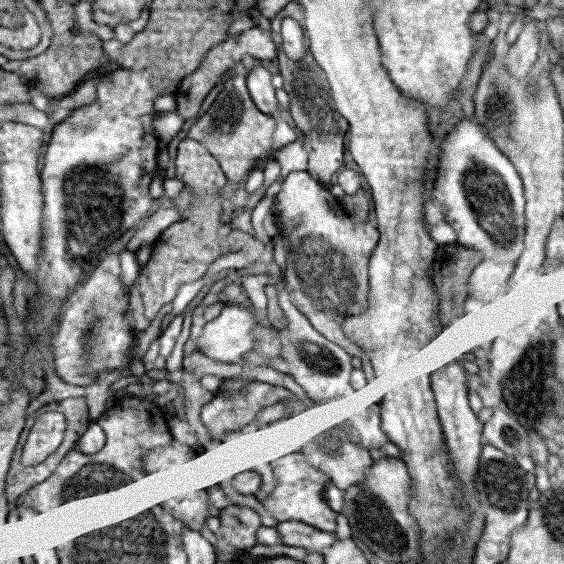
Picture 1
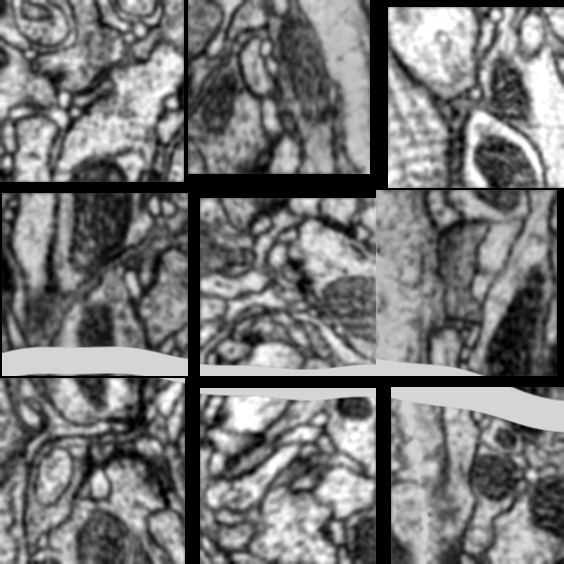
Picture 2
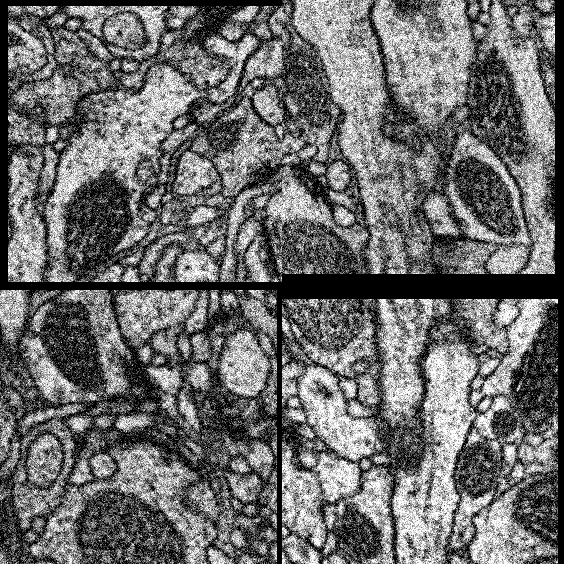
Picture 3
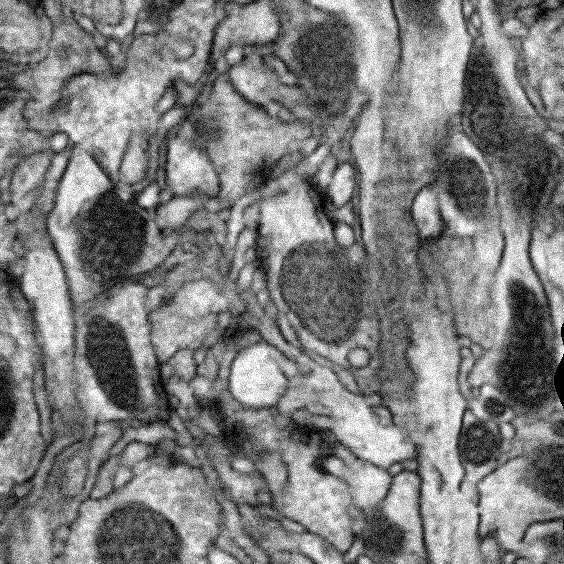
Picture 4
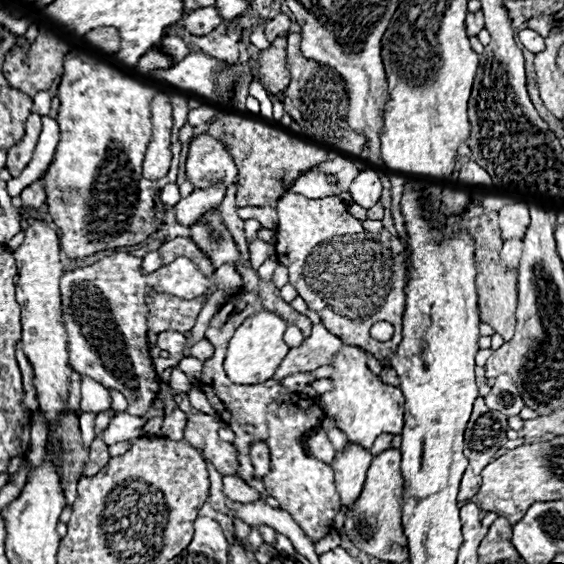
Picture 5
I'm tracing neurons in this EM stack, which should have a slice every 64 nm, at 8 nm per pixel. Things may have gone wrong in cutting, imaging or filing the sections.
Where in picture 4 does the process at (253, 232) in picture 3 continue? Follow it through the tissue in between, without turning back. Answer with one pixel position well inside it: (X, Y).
(247, 239)

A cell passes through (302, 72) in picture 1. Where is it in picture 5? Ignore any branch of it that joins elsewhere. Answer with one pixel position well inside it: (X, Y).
(318, 99)

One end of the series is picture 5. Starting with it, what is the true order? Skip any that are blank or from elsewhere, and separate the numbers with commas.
5, 4, 3, 2, 1

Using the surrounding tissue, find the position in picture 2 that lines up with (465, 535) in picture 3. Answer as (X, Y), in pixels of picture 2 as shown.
(486, 537)

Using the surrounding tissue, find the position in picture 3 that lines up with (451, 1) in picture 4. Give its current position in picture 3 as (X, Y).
(452, 3)

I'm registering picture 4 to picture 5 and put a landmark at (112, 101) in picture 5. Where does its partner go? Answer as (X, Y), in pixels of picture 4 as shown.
(98, 115)

